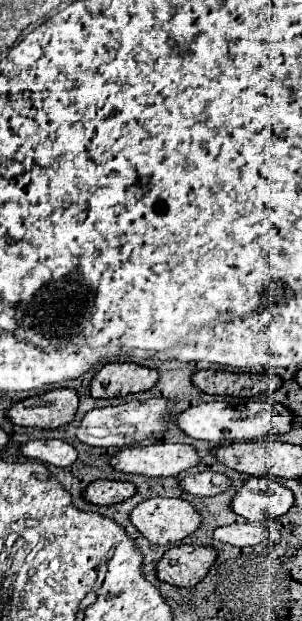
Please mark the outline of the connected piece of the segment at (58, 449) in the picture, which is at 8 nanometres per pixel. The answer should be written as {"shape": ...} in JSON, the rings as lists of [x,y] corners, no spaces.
{"shape":[[[33,440],[23,444],[21,452],[51,466],[71,466],[77,460],[77,450],[61,440]]]}

